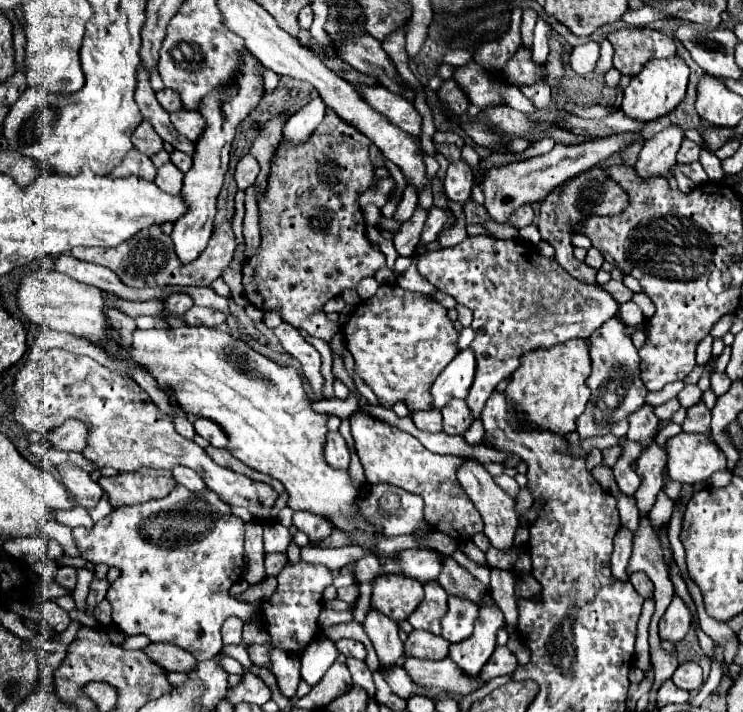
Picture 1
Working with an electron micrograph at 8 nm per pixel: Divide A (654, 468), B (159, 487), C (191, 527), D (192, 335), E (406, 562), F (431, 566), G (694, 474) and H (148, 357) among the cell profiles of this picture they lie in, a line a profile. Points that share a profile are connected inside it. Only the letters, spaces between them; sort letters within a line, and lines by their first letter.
A
B
C
D H
E F
G

